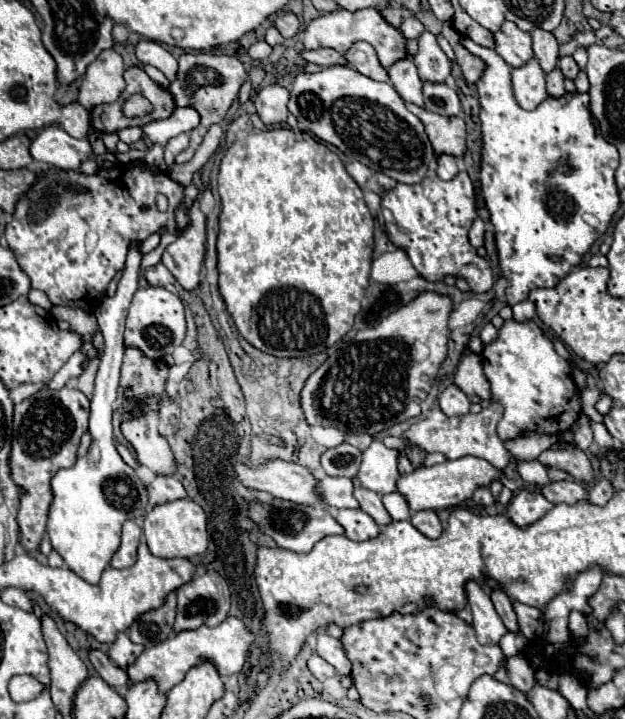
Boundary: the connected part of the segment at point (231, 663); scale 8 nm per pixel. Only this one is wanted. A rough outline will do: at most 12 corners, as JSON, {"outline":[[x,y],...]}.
{"outline":[[228,615],[218,627],[168,637],[130,665],[130,683],[154,677],[162,693],[188,669],[240,673],[254,633]]}

